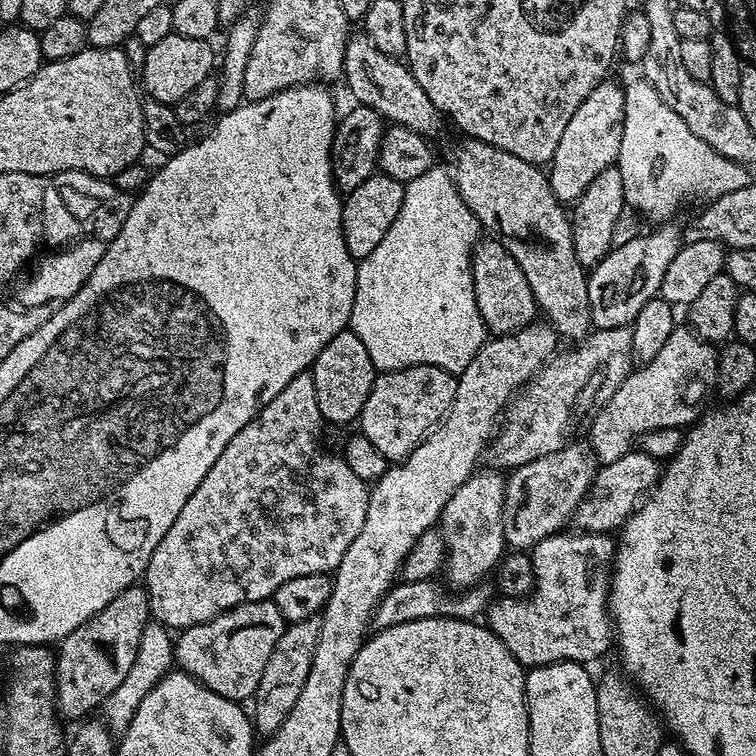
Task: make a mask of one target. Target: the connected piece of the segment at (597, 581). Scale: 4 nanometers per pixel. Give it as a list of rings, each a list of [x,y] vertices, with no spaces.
[[[568,531],[547,536],[530,550],[535,587],[529,596],[501,595],[486,609],[487,628],[525,669],[554,662],[588,666],[614,644],[614,625],[608,610],[612,561],[616,558],[613,537],[602,532]]]

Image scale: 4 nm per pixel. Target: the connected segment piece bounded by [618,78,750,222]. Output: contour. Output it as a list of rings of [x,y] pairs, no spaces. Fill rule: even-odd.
[[[637,78],[632,85],[627,85],[627,87],[624,88],[624,129],[622,130],[622,146],[620,147],[618,167],[622,174],[624,203],[627,207],[639,212],[645,221],[671,221],[673,219],[671,216],[683,206],[684,200],[690,199],[691,196],[705,196],[703,199],[711,202],[718,199],[722,194],[730,194],[730,190],[742,190],[742,186],[746,186],[750,182],[750,173],[748,169],[743,168],[738,162],[734,162],[730,158],[718,154],[710,146],[706,146],[706,142],[702,142],[702,138],[698,138],[698,134],[694,134],[694,130],[690,130],[690,126],[686,126],[686,122],[682,122],[682,118],[678,118],[678,114],[674,114],[674,110],[670,110],[670,106],[666,106],[666,102],[662,102],[658,90],[654,90],[654,86],[650,86],[647,80],[643,78]]]

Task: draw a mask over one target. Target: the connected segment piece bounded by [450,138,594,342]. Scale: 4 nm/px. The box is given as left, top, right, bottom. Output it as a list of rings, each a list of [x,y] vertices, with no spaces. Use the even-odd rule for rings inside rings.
[[[464,138],[461,144],[456,144],[452,148],[450,175],[462,202],[470,206],[470,210],[481,225],[493,224],[496,227],[495,235],[500,243],[506,246],[514,262],[522,266],[522,274],[526,274],[526,282],[530,282],[530,290],[536,299],[537,309],[542,313],[543,319],[556,329],[557,337],[564,339],[565,336],[566,339],[572,340],[568,342],[576,342],[589,335],[594,324],[594,313],[587,297],[586,268],[578,262],[574,254],[572,221],[565,205],[549,186],[545,169],[526,162],[506,150],[495,148],[493,144]]]

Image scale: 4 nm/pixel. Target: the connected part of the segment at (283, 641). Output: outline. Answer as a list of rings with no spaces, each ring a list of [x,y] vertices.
[[[311,616],[302,622],[294,622],[285,627],[282,638],[278,638],[278,646],[274,654],[270,654],[270,662],[266,662],[266,670],[262,670],[262,682],[258,682],[258,690],[254,697],[256,713],[250,719],[261,737],[273,736],[286,722],[290,710],[294,710],[294,702],[298,702],[298,694],[302,694],[302,686],[306,686],[306,678],[310,675],[310,666],[314,666],[314,649],[318,646],[320,633],[320,616]]]

